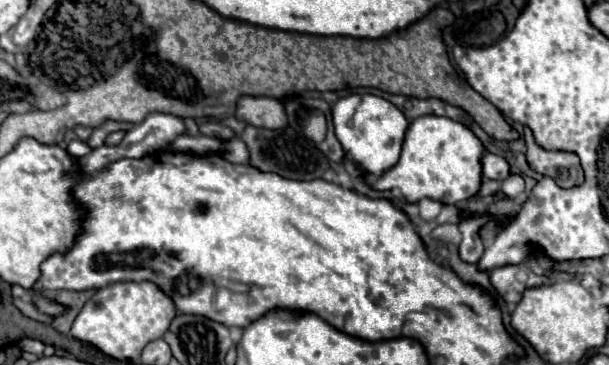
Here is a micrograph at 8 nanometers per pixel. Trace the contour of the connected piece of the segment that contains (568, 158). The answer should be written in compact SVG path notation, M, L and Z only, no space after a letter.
M524 127L526 141L526 161L532 171L552 177L560 187L574 187L584 183L584 173L580 161L574 153L568 151L546 151L534 143L532 131Z

